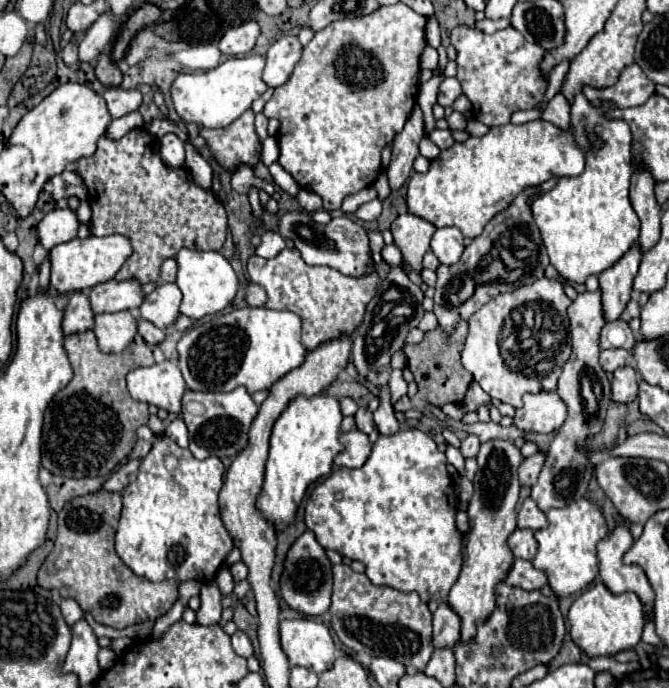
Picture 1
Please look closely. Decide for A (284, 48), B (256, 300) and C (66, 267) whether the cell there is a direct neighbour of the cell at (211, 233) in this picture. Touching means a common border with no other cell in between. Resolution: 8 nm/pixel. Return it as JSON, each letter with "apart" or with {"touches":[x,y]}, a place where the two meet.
{"A":"apart","B":"apart","C":{"touches":[124,236]}}

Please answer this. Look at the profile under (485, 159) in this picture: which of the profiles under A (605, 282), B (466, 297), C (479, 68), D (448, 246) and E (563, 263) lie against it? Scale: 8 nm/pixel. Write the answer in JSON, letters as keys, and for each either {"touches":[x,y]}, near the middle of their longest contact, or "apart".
{"A":"apart","B":{"touches":[503,210]},"C":{"touches":[500,125]},"D":{"touches":[453,226]},"E":{"touches":[585,155]}}

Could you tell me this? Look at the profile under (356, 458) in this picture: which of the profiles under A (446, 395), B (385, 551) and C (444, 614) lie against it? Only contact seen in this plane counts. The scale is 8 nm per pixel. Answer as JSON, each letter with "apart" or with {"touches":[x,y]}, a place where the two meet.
{"A":"apart","B":{"touches":[364,461]},"C":"apart"}

